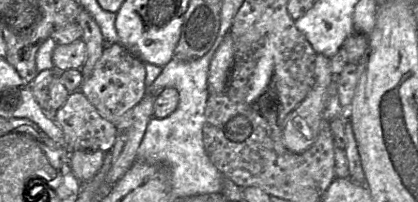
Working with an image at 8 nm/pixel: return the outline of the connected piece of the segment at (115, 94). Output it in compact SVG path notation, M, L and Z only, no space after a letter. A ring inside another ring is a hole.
M119 43L106 44L91 75L83 80L79 91L103 118L115 125L146 94L143 62Z

